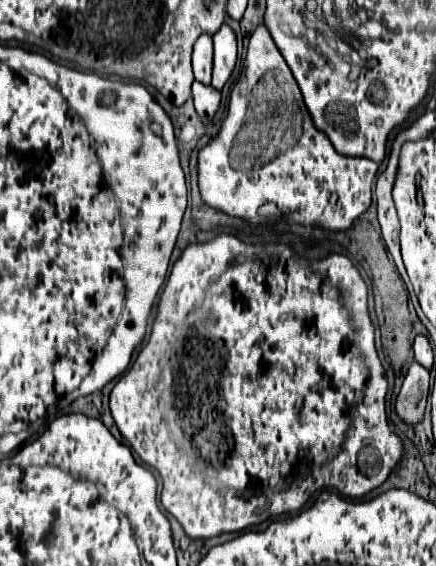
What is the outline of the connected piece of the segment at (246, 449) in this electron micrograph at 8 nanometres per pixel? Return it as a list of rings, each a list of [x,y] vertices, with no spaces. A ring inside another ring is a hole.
[[[219,235],[205,245],[189,245],[183,251],[183,255],[179,257],[179,261],[173,265],[160,296],[151,335],[149,335],[147,343],[143,345],[143,349],[137,353],[137,359],[133,361],[133,365],[113,387],[109,407],[111,407],[111,415],[113,415],[121,435],[127,439],[131,449],[139,455],[139,459],[143,463],[147,463],[159,471],[159,475],[163,479],[163,491],[161,491],[163,507],[183,525],[183,529],[189,537],[207,539],[207,537],[217,537],[221,533],[243,531],[245,527],[259,525],[269,517],[299,509],[315,491],[321,491],[327,487],[337,489],[339,493],[343,493],[347,497],[361,497],[361,495],[369,493],[371,489],[379,487],[405,453],[401,439],[387,425],[387,417],[385,417],[385,393],[387,393],[385,385],[387,383],[385,381],[387,381],[385,370],[377,357],[377,351],[375,351],[375,331],[373,331],[369,311],[367,311],[367,285],[347,257],[335,253],[335,255],[327,257],[325,261],[305,261],[305,259],[297,257],[293,253],[293,249],[287,245],[277,247],[277,249],[259,247],[259,245],[253,247],[253,245],[241,243],[233,235]],[[293,257],[295,257],[297,265],[289,267],[289,271],[285,271],[285,267],[277,267],[277,263],[289,263],[289,259],[293,259]],[[217,363],[225,363],[225,371],[221,371],[221,383],[217,383]],[[213,395],[219,395],[219,401],[223,403],[223,407],[213,407]],[[365,443],[369,443],[379,455],[377,465],[375,467],[369,465],[369,477],[363,475],[357,467],[357,453]]]

